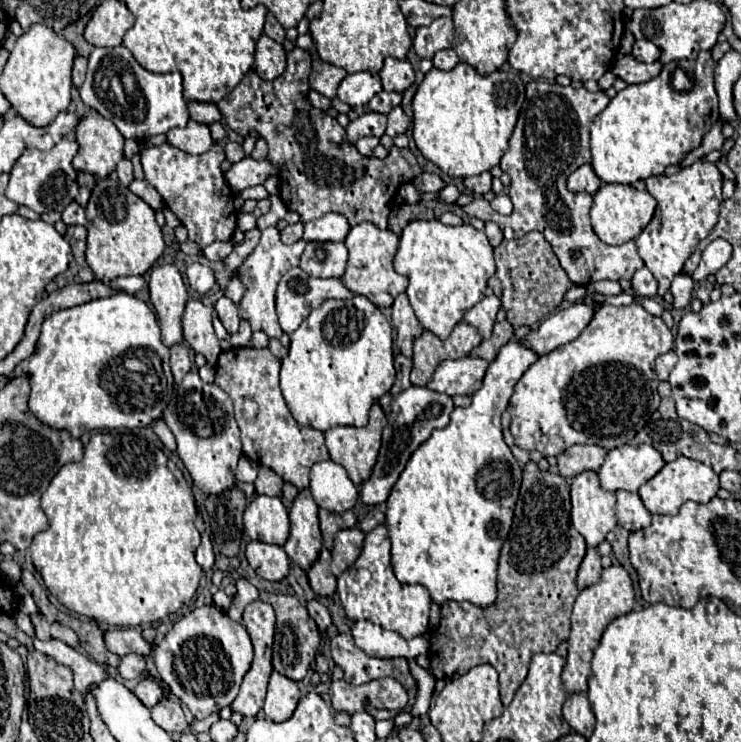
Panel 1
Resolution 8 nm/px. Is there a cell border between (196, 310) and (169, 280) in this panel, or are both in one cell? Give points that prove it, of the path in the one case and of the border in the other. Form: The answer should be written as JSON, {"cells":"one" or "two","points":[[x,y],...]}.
{"cells":"two","points":[[184,343],[181,318],[183,317],[186,308],[186,303],[188,302],[189,298]]}

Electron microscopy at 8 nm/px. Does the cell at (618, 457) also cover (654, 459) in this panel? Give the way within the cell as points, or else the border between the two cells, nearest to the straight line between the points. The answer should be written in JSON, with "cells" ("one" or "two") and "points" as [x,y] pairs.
{"cells":"one","points":[[618,458]]}

